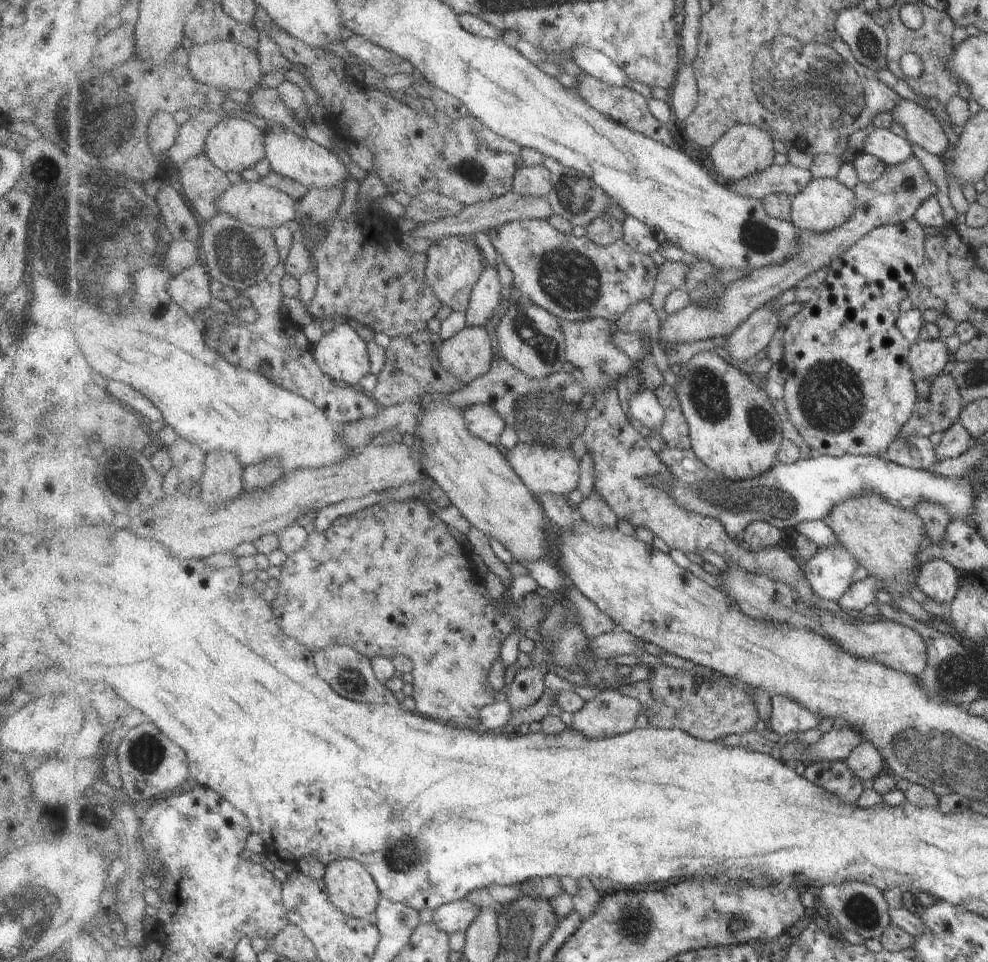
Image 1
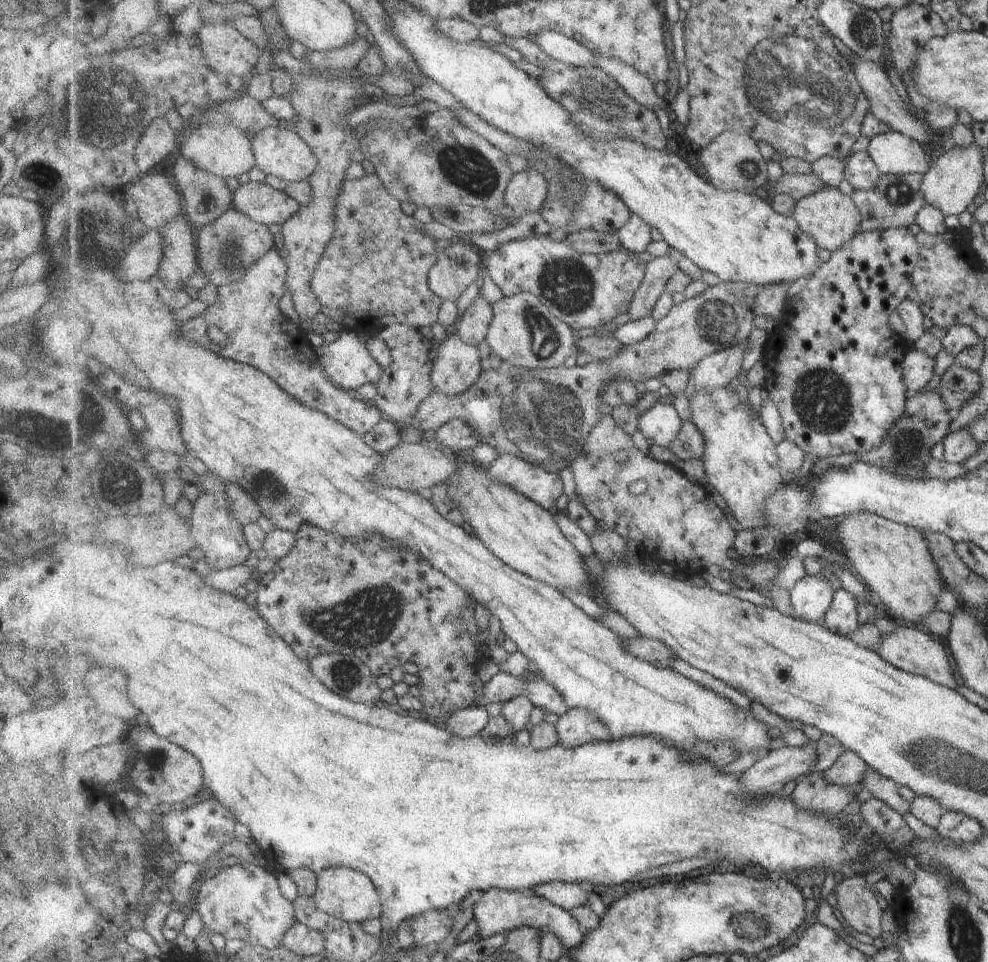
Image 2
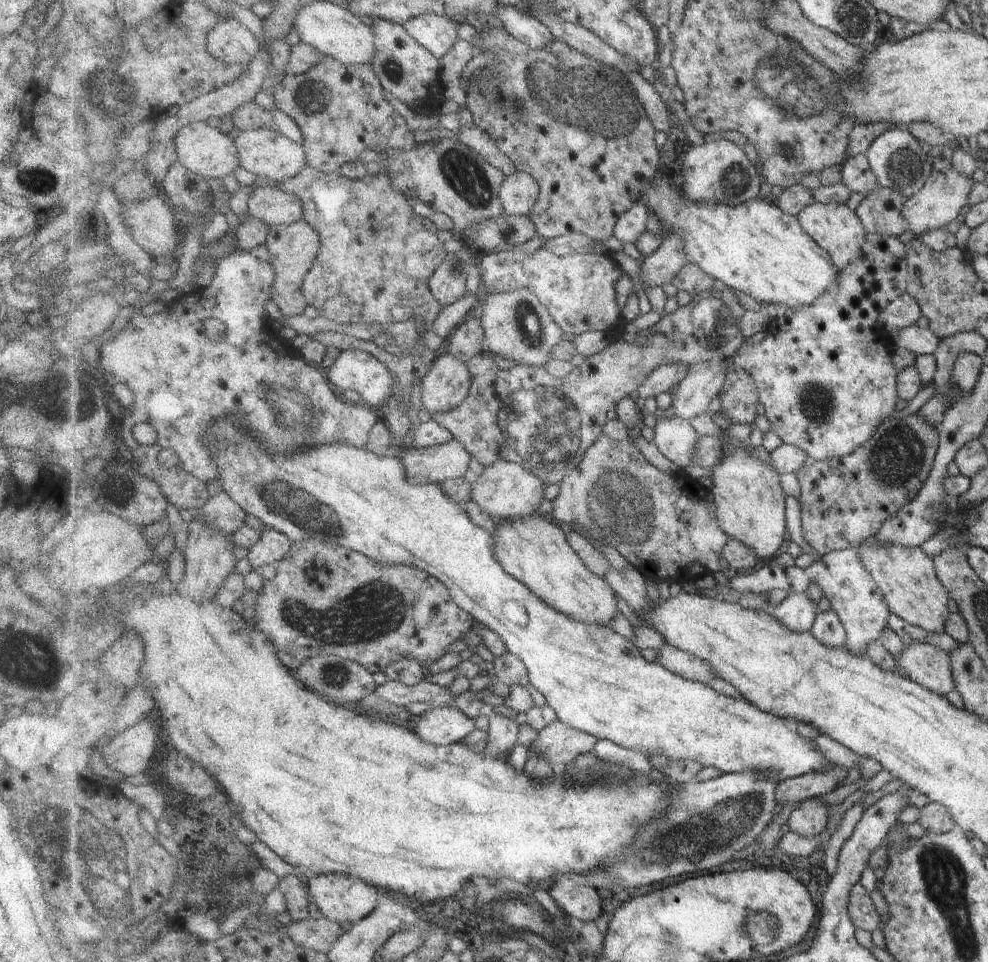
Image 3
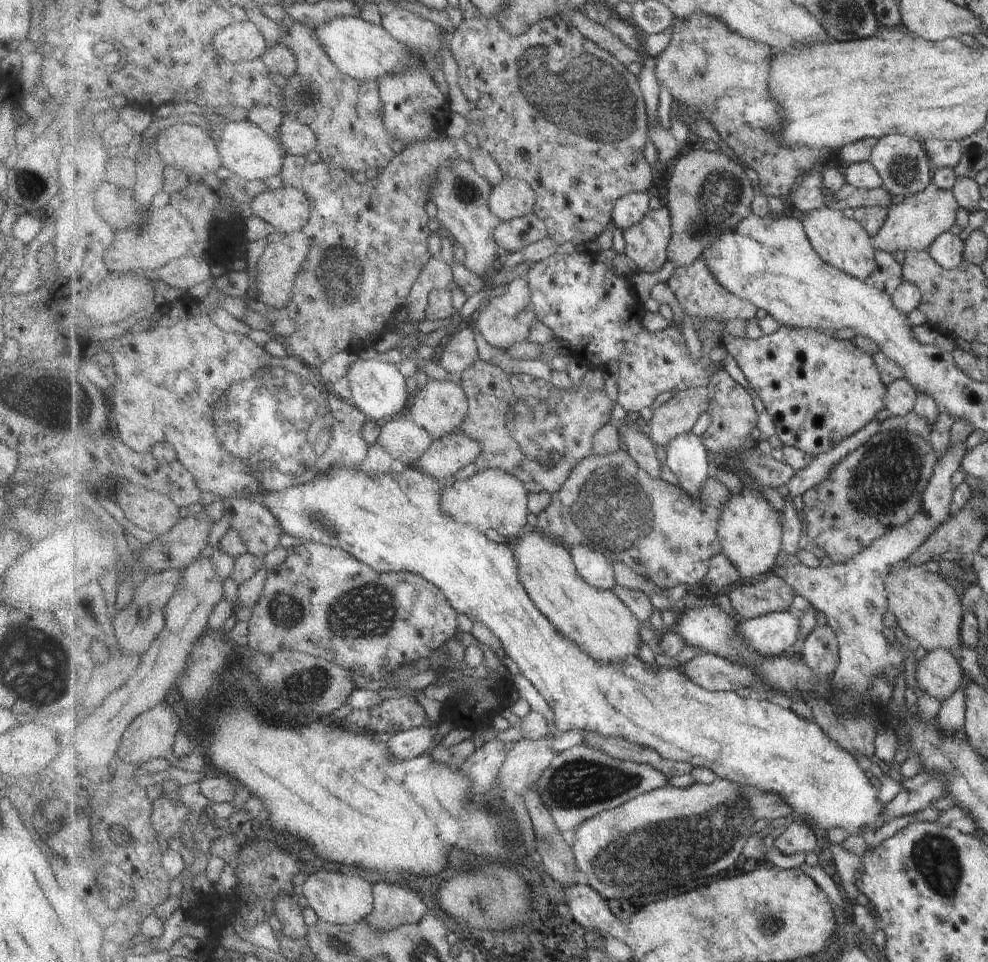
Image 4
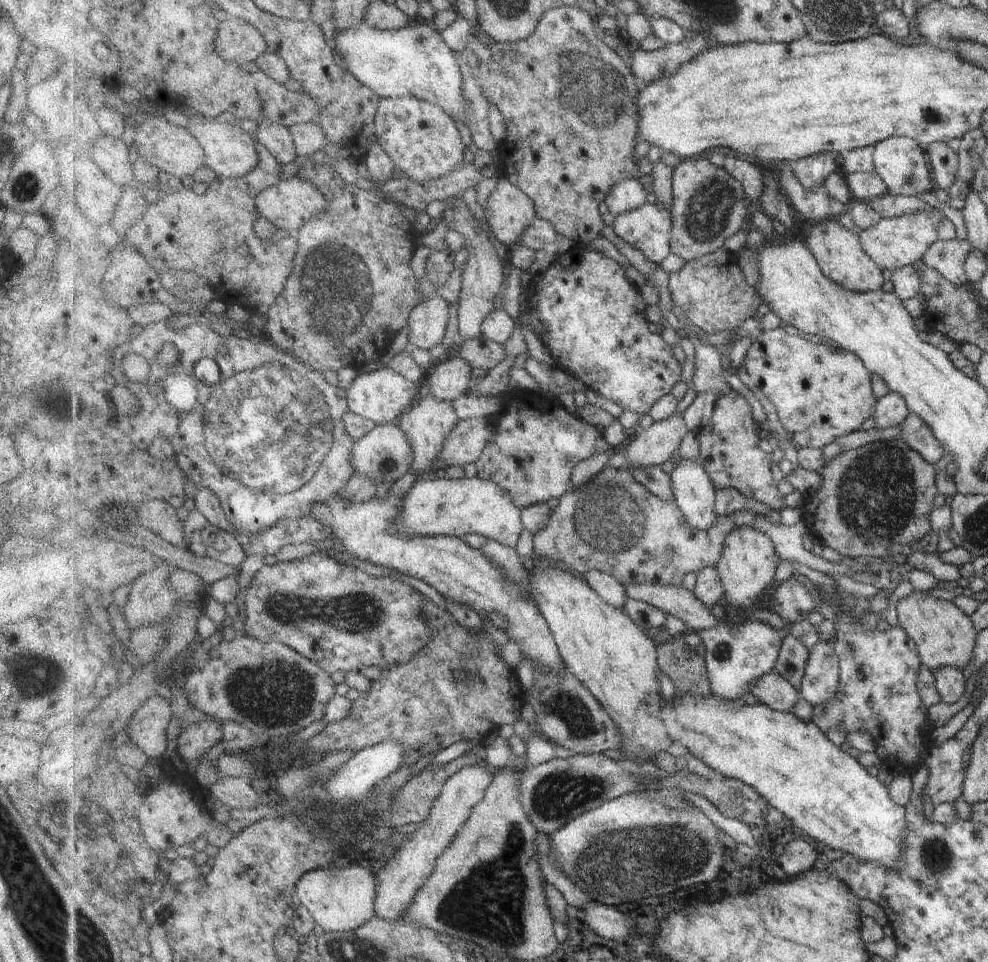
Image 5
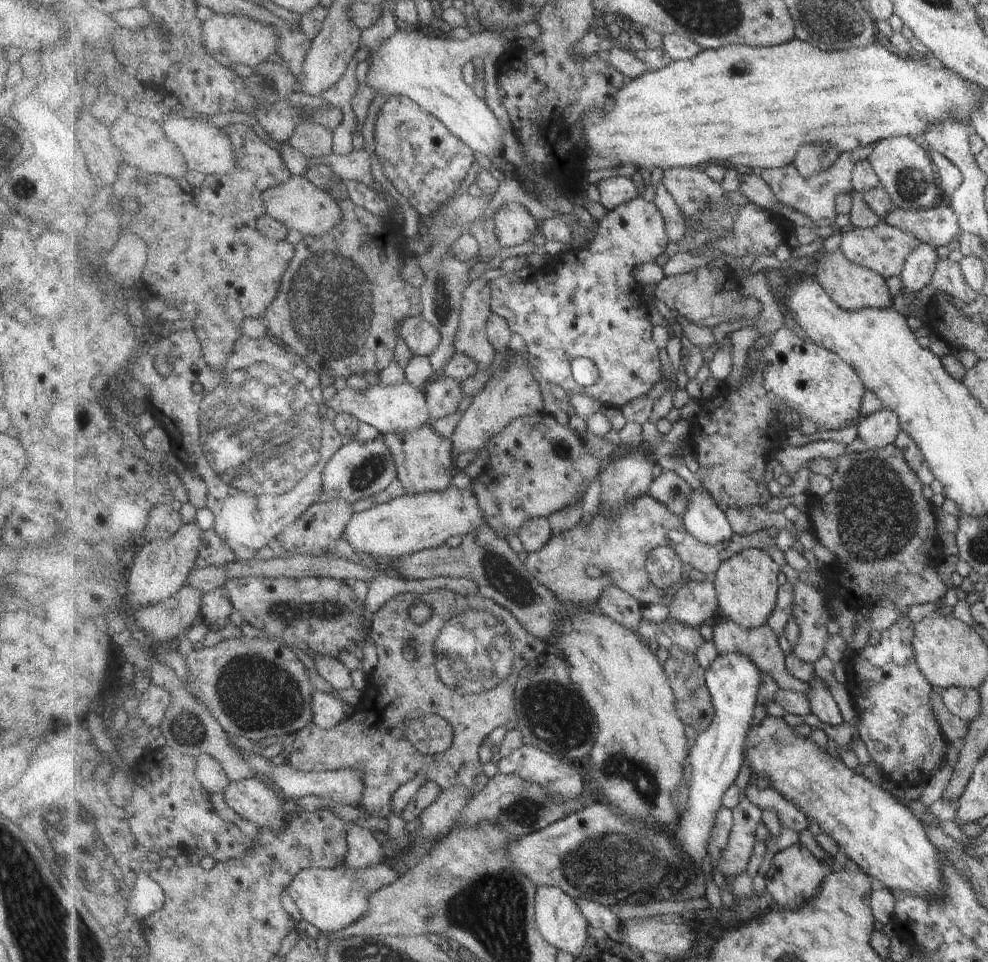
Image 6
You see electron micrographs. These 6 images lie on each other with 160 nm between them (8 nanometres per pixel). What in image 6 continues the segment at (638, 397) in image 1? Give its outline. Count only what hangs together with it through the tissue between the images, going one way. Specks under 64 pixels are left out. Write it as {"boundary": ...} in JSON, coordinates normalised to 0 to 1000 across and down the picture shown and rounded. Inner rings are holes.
{"boundary":[[[716,508],[702,509],[691,541],[700,557],[723,568],[743,559],[743,549],[734,532]]]}

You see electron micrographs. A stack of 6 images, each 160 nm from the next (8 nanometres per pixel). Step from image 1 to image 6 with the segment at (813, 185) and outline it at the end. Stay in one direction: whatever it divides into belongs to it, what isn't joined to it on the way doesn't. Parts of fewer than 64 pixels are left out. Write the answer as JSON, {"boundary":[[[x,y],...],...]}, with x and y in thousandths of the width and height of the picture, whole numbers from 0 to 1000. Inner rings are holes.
{"boundary":[[[851,258],[834,266],[828,274],[825,287],[826,291],[834,297],[834,301],[842,308],[842,312],[845,312],[846,316],[850,316],[854,322],[870,324],[872,320],[901,320],[904,318],[899,299],[897,299],[896,289],[879,279],[872,279],[870,274],[864,274],[862,270],[858,270],[858,266]]]}

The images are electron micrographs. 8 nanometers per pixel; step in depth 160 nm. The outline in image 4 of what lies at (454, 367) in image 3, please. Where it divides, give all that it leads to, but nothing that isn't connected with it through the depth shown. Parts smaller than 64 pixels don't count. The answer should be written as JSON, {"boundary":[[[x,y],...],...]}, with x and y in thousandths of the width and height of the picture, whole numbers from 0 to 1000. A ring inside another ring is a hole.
{"boundary":[[[435,395],[430,403],[416,410],[413,427],[417,429],[417,438],[431,445],[437,451],[437,455],[443,457],[462,450],[468,444],[476,429],[476,417],[468,400],[455,395]]]}

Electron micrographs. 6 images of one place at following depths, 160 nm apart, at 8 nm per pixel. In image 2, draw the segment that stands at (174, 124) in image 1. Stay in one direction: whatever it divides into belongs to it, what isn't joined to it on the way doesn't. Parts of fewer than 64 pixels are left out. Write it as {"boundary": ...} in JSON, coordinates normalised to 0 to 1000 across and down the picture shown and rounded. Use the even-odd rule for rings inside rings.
{"boundary":[[[167,122],[156,124],[141,147],[135,162],[144,182],[154,180],[172,160],[180,160],[181,143]]]}

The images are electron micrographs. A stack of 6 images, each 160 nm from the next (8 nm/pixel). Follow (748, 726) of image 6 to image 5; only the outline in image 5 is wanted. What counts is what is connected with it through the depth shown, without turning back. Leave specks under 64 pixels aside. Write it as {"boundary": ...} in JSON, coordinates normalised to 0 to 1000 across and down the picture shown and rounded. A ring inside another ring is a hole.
{"boundary":[[[738,644],[737,649],[729,649],[721,655],[704,657],[715,667],[714,684],[722,721],[733,728],[745,728],[750,731],[753,731],[752,723],[761,721],[759,713],[765,711],[767,705],[773,705],[784,698],[795,665],[785,653],[766,646],[742,648]]]}

